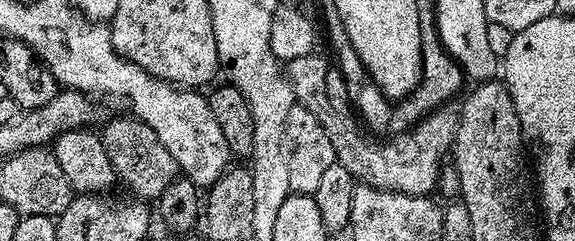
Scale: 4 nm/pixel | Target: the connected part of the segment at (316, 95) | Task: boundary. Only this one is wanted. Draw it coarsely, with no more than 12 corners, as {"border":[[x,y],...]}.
{"border":[[328,60],[287,61],[336,163],[372,188],[432,194],[460,121],[449,102],[400,140],[373,138],[332,96]]}

